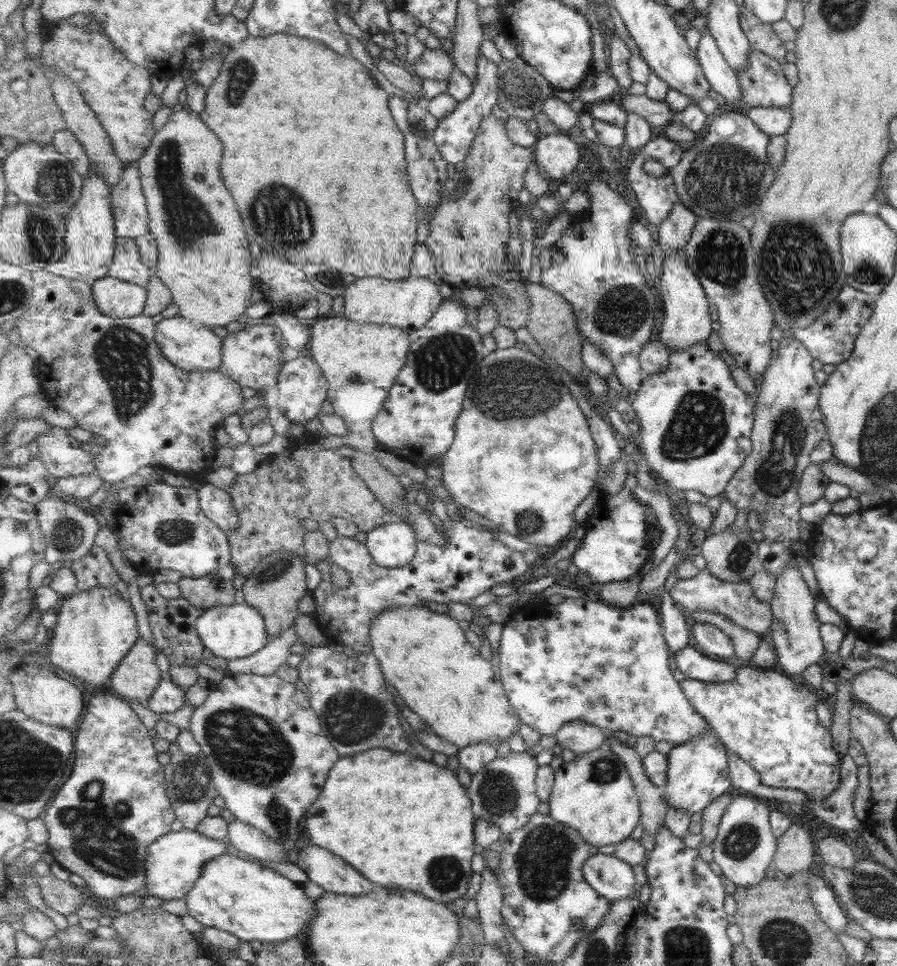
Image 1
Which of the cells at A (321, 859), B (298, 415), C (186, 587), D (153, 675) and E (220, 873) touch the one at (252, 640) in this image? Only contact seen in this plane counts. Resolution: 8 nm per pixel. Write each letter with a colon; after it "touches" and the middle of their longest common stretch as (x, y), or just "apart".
A: apart
B: apart
C: touches (218, 605)
D: apart
E: apart

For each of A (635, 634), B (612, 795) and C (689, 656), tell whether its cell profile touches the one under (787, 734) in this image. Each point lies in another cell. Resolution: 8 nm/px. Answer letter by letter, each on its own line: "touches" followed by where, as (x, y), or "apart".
A: touches (694, 706)
B: apart
C: touches (712, 682)

